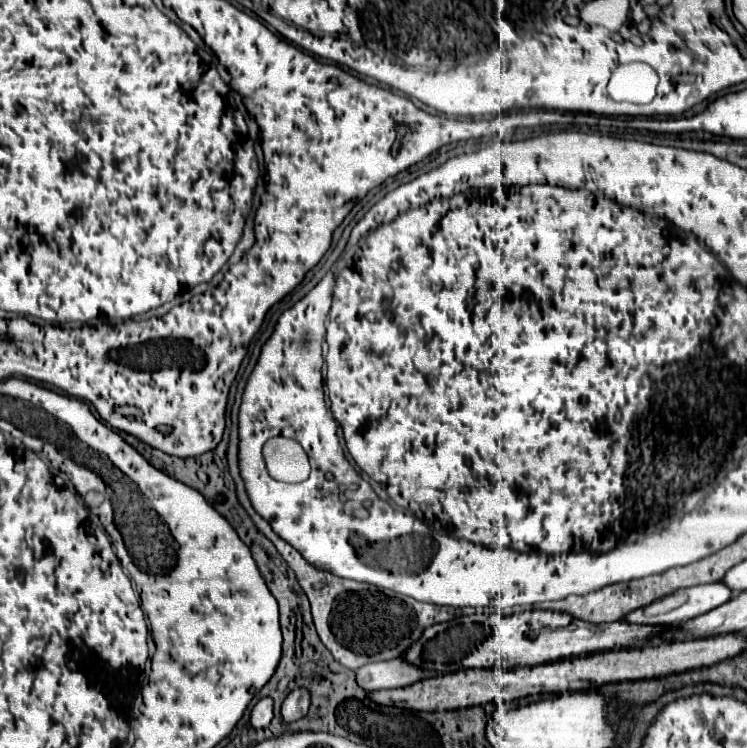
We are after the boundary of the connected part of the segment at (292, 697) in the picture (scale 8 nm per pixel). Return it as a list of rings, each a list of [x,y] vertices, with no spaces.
[[[294,689],[282,703],[280,715],[284,723],[294,723],[308,713],[310,707],[310,693],[306,689]]]

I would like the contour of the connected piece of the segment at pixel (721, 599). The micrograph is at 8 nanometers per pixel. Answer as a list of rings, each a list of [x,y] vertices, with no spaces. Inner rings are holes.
[[[724,583],[696,585],[696,587],[688,587],[684,593],[688,595],[686,603],[682,603],[680,607],[676,607],[668,613],[648,617],[642,613],[642,609],[636,609],[636,611],[630,611],[622,621],[644,623],[644,625],[666,625],[666,627],[680,625],[684,621],[690,621],[702,613],[712,611],[714,607],[720,607],[726,601],[730,601],[730,591],[728,591],[728,587],[724,587]]]

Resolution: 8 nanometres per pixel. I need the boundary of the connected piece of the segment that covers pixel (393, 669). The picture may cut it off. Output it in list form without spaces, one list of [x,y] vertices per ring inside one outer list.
[[[402,659],[370,663],[356,669],[356,683],[366,691],[406,687],[422,679],[422,671]]]

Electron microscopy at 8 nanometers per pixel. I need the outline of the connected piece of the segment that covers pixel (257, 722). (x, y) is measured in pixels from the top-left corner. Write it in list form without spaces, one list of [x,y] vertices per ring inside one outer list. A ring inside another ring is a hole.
[[[264,697],[254,705],[250,715],[250,725],[254,729],[264,729],[270,725],[270,721],[272,721],[272,699]]]

